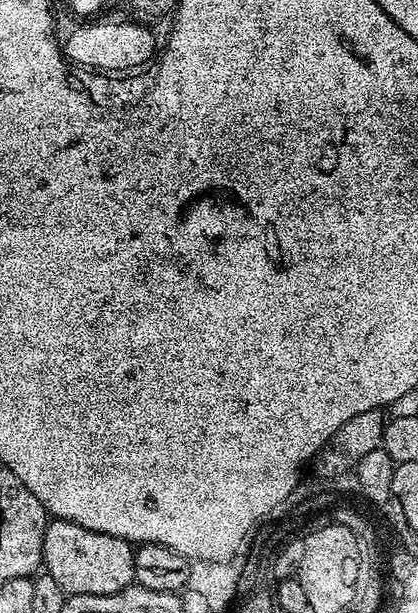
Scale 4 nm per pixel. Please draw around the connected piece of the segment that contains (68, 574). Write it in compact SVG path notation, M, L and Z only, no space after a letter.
M52 518L45 529L43 567L67 595L112 595L135 583L132 544L109 533L97 533L64 519Z

